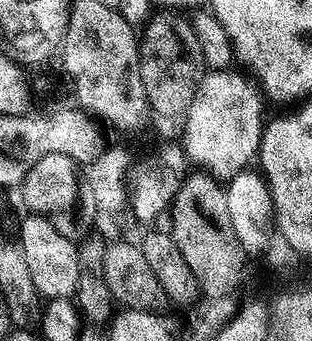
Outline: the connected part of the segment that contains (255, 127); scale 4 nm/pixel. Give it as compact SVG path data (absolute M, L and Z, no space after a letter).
M228 68L204 73L182 119L181 145L188 163L216 180L230 180L248 169L251 161L256 161L265 129L260 91L242 73L234 74L233 70Z

